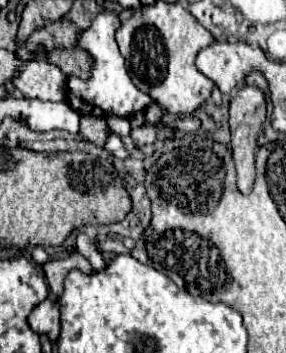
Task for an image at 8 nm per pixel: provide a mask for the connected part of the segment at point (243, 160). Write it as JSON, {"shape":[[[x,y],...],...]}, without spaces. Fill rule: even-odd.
{"shape":[[[245,85],[237,97],[229,103],[229,125],[231,125],[231,149],[233,161],[237,167],[237,187],[241,193],[249,193],[255,183],[255,153],[257,153],[257,135],[265,121],[265,95],[259,87]]]}

